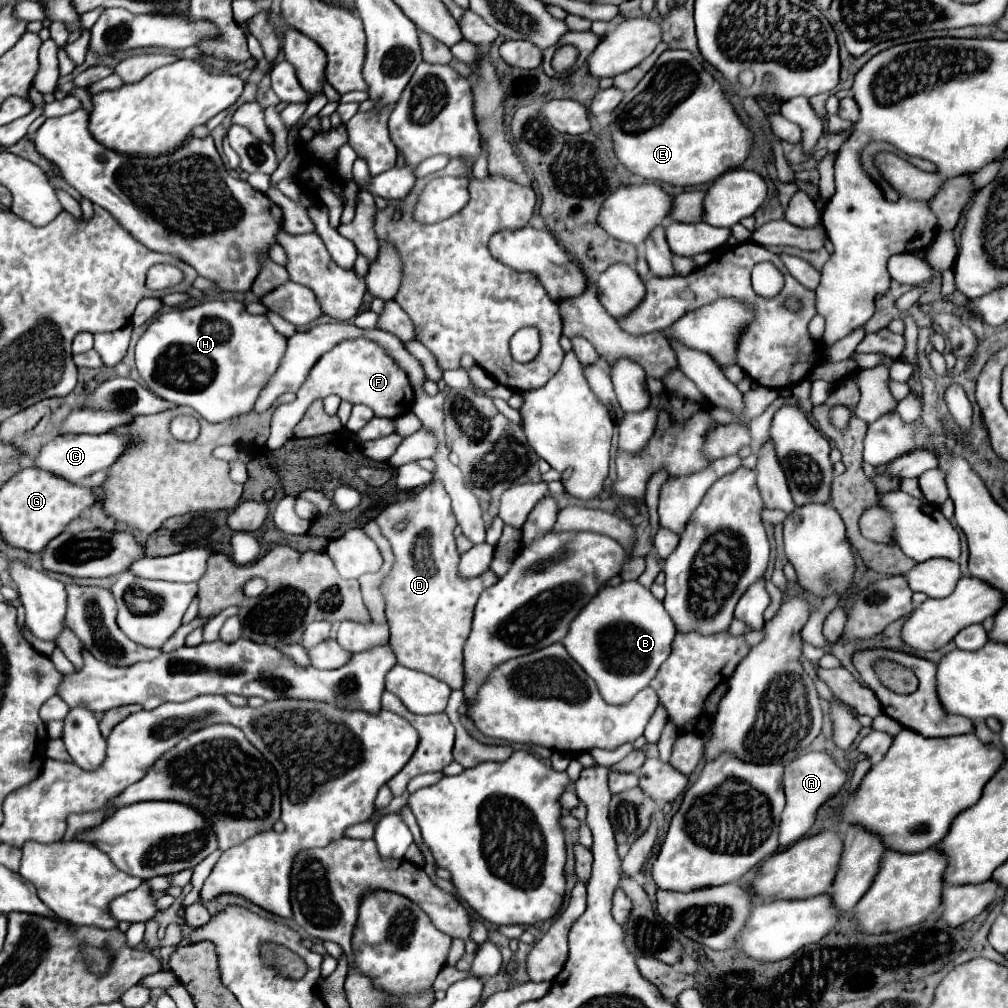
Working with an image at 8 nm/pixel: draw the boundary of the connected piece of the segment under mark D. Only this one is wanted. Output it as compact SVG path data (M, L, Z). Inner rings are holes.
M432 480L412 500L392 504L376 518L394 552L392 570L382 580L380 590L386 600L386 618L392 634L390 646L398 664L426 672L460 690L464 686L462 652L470 634L474 604L482 590L492 586L498 576L490 570L472 580L458 576L456 564L460 554L456 552L452 536L456 518L450 508L450 498L440 484L442 482ZM396 522L406 522L404 530L396 532Z

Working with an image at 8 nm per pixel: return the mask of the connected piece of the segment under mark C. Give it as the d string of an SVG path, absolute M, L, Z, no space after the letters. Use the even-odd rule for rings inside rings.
M62 434L42 446L38 456L34 458L34 468L48 470L50 474L60 474L60 478L68 478L68 482L80 482L92 472L106 470L110 468L116 458L128 448L128 444L136 438L126 438L126 436L116 436L116 434Z

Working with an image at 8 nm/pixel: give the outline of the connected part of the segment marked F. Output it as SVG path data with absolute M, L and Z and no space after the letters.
M366 338L346 340L346 342L340 342L338 346L334 346L330 352L320 356L316 366L312 366L312 370L308 372L308 378L296 392L294 402L280 404L274 410L266 446L270 450L276 450L288 438L292 438L294 428L302 420L308 406L318 398L326 398L328 394L336 394L350 404L370 406L376 416L384 416L384 418L398 418L400 414L406 414L414 402L414 390L412 390L406 374L392 362L392 358L388 354L384 354L384 350L378 344L374 344Z

